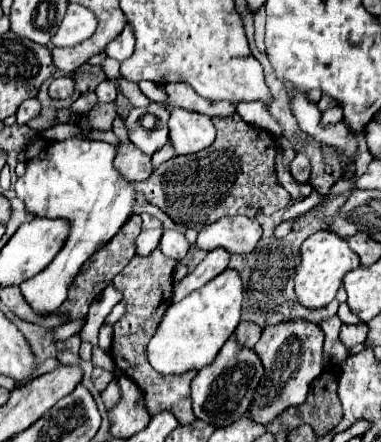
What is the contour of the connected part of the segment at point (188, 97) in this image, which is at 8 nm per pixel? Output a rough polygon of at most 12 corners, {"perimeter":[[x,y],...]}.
{"perimeter":[[165,84],[167,104],[205,116],[233,116],[231,102],[211,102],[189,84]]}

